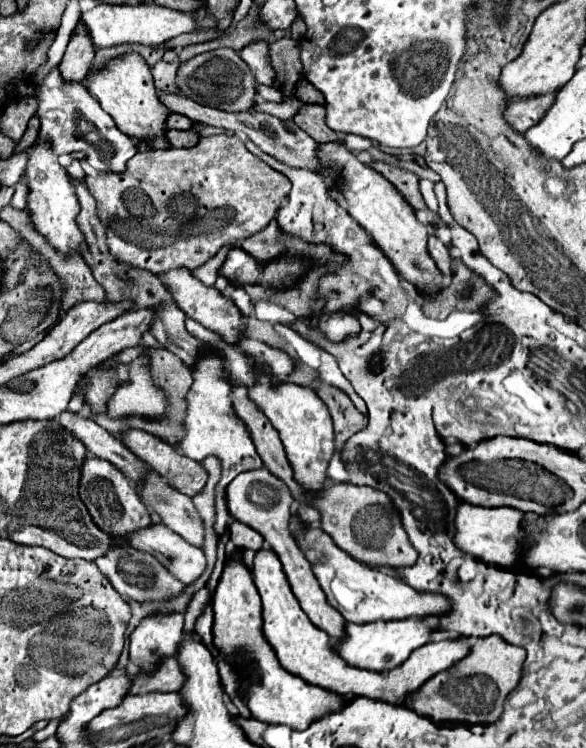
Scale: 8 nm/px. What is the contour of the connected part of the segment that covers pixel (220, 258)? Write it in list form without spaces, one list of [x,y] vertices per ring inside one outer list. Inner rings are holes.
[[[226,246],[226,248],[220,248],[220,252],[216,254],[216,256],[212,256],[206,264],[202,264],[200,268],[196,268],[194,272],[192,272],[192,276],[194,278],[198,278],[202,284],[206,284],[206,286],[214,286],[214,282],[216,282],[216,278],[218,278],[218,270],[222,268],[222,264],[224,264],[224,260],[226,260],[226,256],[228,256],[228,252],[232,250],[234,246]]]

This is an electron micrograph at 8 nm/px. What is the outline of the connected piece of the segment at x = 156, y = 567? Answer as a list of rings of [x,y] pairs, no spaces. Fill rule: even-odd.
[[[114,544],[114,548],[110,548],[110,552],[106,552],[106,556],[96,560],[96,566],[100,568],[102,574],[106,574],[110,578],[114,588],[118,588],[118,592],[122,592],[124,598],[138,600],[138,602],[168,600],[168,598],[182,594],[186,588],[186,584],[182,584],[180,580],[170,576],[170,572],[158,560],[154,560],[154,556],[150,556],[146,552],[138,552],[130,544],[122,544],[122,546]]]

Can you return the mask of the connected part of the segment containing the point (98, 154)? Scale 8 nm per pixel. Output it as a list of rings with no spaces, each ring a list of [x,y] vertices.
[[[54,68],[44,84],[38,88],[38,116],[40,116],[40,138],[50,140],[56,154],[72,154],[78,150],[86,152],[86,162],[96,172],[124,172],[126,162],[138,154],[138,142],[118,132],[114,120],[102,112],[98,100],[78,82],[64,82],[58,68]]]

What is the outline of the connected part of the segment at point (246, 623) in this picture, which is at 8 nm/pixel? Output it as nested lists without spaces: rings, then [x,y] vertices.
[[[232,560],[226,564],[222,580],[214,590],[212,610],[214,610],[214,626],[212,626],[214,646],[218,648],[220,656],[228,664],[246,666],[248,684],[240,686],[238,694],[240,698],[244,698],[254,720],[266,724],[286,724],[294,730],[304,730],[306,726],[310,726],[314,718],[320,718],[326,712],[336,712],[338,708],[342,708],[344,700],[338,694],[312,686],[280,666],[274,650],[262,636],[260,596],[254,588],[250,570],[240,560]]]

